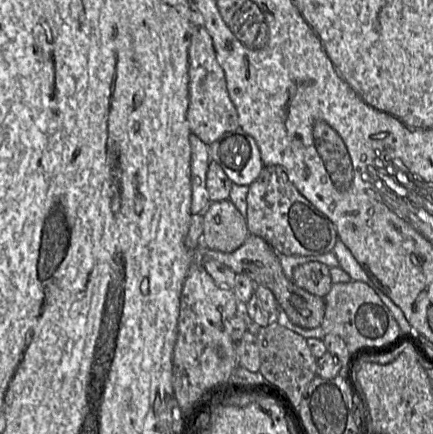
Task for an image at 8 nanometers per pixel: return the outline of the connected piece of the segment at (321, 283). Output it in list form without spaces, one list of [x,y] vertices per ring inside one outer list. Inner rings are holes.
[[[316,261],[295,267],[292,282],[310,294],[322,298],[328,294],[332,286],[329,267]]]

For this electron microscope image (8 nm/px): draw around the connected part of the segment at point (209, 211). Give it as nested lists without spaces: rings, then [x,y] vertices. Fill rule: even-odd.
[[[229,200],[211,202],[203,214],[201,243],[223,253],[237,250],[249,235],[245,217]]]

